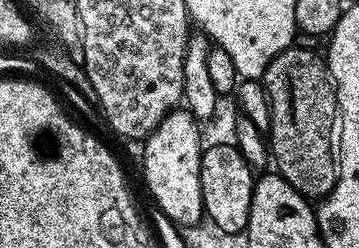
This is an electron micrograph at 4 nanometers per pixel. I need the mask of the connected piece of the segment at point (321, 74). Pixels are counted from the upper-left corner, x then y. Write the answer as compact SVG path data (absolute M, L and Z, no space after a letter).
M292 45L286 47L281 53L277 53L277 57L273 57L273 61L269 65L269 69L265 69L263 78L263 90L267 92L267 98L271 100L271 130L269 132L269 155L273 160L274 170L282 175L285 181L289 181L289 185L293 185L293 189L297 189L304 197L312 197L311 195L319 195L318 197L326 197L329 192L335 188L335 182L339 176L339 146L341 145L341 121L339 120L339 102L335 96L335 84L331 82L331 76L328 72L326 62L322 58L319 59L307 47L299 47L300 45Z

